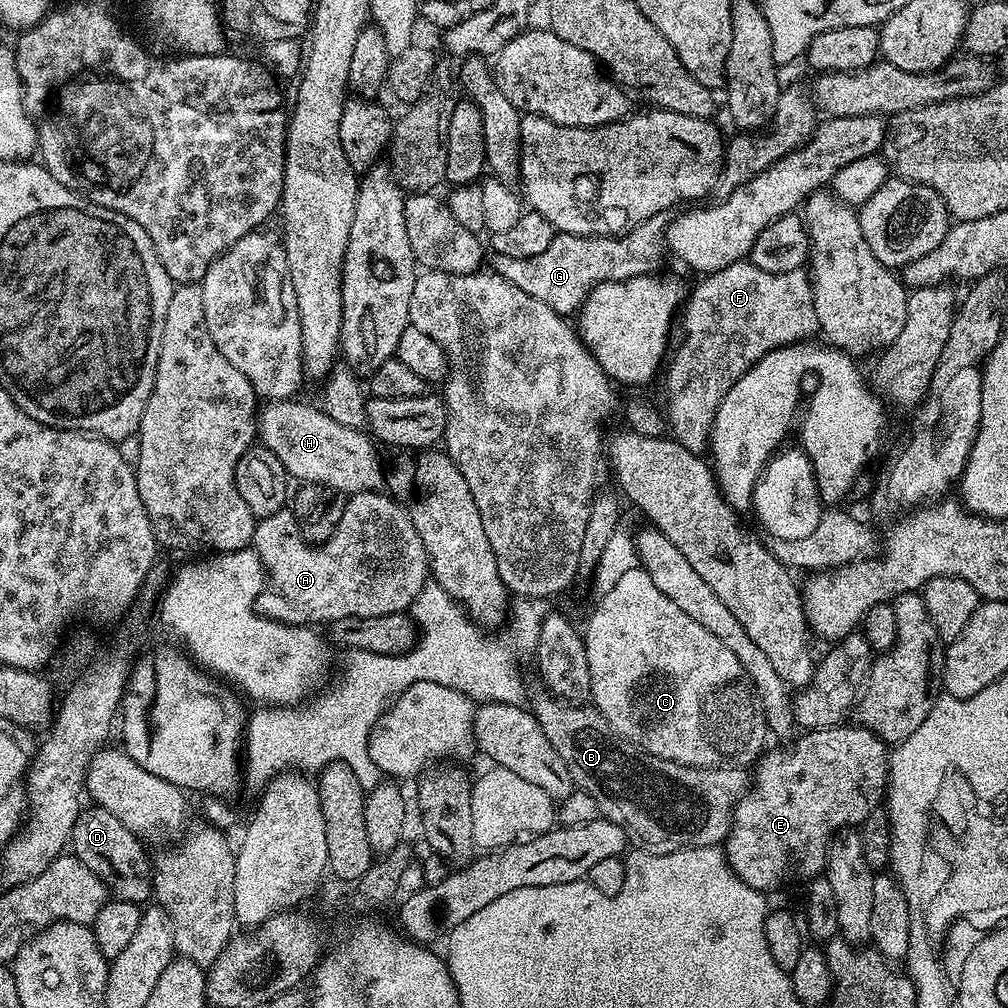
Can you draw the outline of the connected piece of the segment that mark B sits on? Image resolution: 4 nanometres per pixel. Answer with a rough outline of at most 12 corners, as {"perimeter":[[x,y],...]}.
{"perimeter":[[530,700],[573,785],[639,851],[723,845],[750,776],[625,743]]}

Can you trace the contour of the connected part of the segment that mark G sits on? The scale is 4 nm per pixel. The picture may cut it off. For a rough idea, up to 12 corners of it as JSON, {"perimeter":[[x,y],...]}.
{"perimeter":[[661,215],[618,236],[557,233],[493,271],[563,316],[603,281],[657,273]]}

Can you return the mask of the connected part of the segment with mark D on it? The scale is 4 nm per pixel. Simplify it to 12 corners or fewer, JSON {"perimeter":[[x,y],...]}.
{"perimeter":[[104,808],[74,822],[70,852],[115,899],[154,896],[141,837]]}

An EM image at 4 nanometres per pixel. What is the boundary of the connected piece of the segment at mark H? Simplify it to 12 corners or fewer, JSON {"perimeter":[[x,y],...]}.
{"perimeter":[[269,403],[261,445],[300,482],[383,489],[373,439],[321,407]]}

